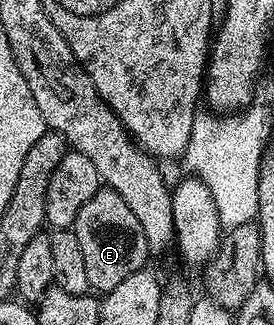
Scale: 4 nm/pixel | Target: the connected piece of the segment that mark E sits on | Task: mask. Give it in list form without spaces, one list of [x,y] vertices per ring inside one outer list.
[[[102,188],[79,208],[79,216],[75,216],[72,227],[75,240],[79,240],[79,248],[83,251],[83,265],[87,271],[87,280],[94,291],[108,292],[119,288],[127,276],[142,269],[151,256],[151,249],[144,238],[143,228],[139,220],[135,220],[135,212],[113,190]]]

